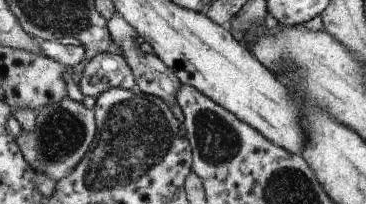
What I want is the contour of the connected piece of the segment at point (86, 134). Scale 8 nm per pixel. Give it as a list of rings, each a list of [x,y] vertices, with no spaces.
[[[69,97],[40,108],[35,122],[36,127],[31,132],[20,133],[18,147],[34,171],[45,174],[56,182],[66,177],[80,160],[88,156],[88,151],[98,135],[93,110]]]

